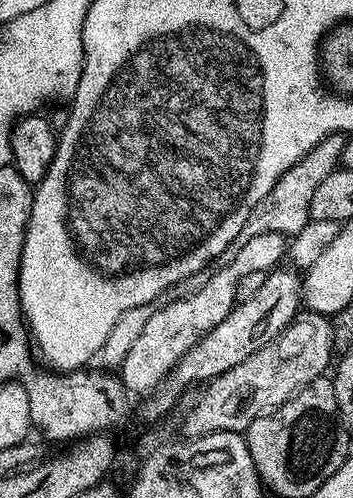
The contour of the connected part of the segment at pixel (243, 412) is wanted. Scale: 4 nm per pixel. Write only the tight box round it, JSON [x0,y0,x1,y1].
[183,312,336,439]

